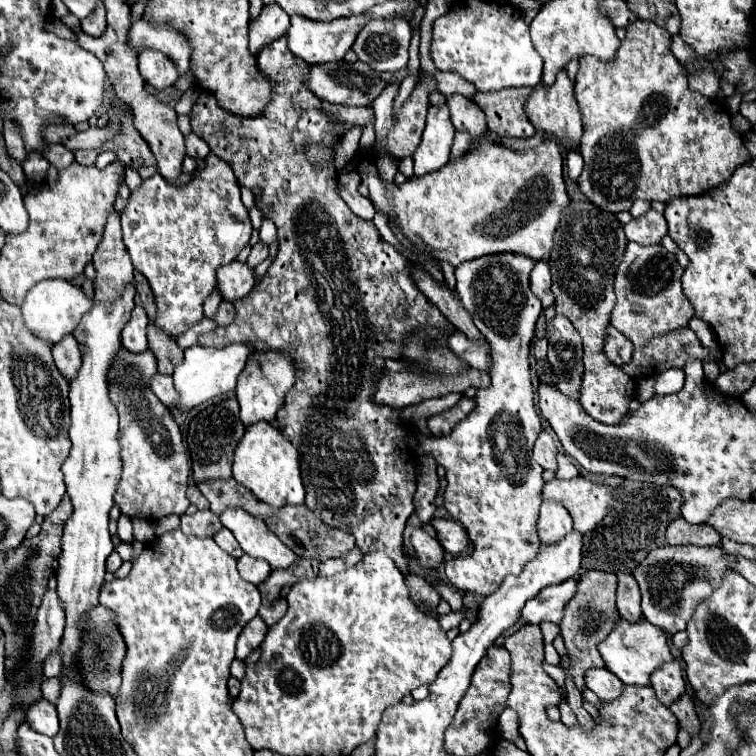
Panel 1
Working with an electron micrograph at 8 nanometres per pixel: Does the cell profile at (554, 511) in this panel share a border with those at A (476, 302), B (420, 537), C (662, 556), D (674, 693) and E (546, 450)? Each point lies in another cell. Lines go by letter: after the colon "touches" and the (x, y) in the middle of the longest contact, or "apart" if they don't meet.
A: touches (536, 523)
B: apart
C: apart
D: apart
E: apart

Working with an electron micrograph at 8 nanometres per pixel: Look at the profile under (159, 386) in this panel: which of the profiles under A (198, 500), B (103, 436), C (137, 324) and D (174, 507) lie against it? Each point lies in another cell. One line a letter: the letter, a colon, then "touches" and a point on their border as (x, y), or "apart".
A: apart
B: apart
C: apart
D: touches (153, 390)

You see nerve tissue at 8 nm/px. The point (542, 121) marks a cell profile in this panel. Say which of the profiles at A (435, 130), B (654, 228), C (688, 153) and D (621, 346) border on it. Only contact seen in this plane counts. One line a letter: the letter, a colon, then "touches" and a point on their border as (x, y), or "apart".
A: apart
B: apart
C: touches (580, 115)
D: apart

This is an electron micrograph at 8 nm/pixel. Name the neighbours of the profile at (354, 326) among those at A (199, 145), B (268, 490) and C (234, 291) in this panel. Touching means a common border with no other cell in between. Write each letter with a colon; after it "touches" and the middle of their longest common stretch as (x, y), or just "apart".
A: touches (203, 140)
B: touches (298, 460)
C: touches (245, 295)

